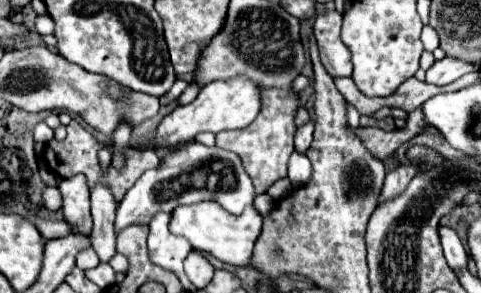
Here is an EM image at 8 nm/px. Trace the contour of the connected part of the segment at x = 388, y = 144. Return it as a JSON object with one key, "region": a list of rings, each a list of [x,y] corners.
{"region":[[[421,108],[413,110],[409,114],[407,126],[403,130],[393,130],[393,132],[385,132],[381,128],[351,128],[355,132],[357,138],[361,138],[363,146],[379,160],[389,158],[391,154],[395,154],[395,150],[409,142],[415,134],[421,132],[421,128],[425,126],[425,118],[421,116]]]}

